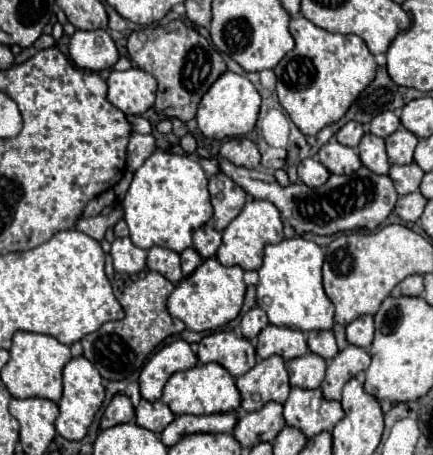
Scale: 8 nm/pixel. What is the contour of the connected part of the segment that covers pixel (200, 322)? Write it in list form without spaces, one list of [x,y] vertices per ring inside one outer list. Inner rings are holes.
[[[214,256],[206,258],[190,276],[182,278],[168,298],[168,312],[180,318],[188,330],[208,332],[234,320],[242,308],[246,284],[242,280],[244,270],[240,266],[222,266]]]

